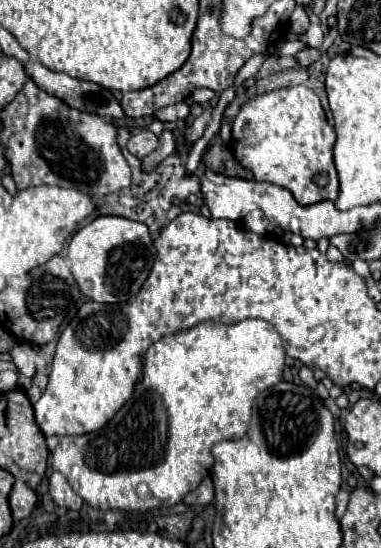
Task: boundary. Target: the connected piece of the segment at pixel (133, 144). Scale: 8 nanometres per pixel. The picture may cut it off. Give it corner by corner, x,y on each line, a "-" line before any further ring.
142,130
138,134
134,134
130,140
128,140
128,150
130,154
134,154
136,158
144,158
148,156
150,152
154,152
158,146
158,138
150,132
150,130

